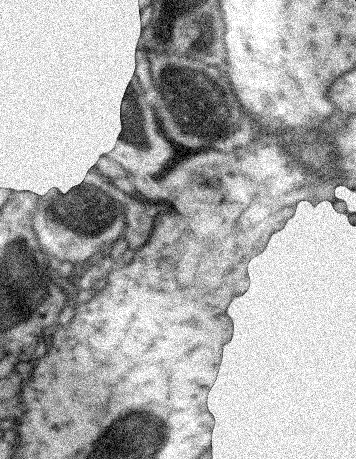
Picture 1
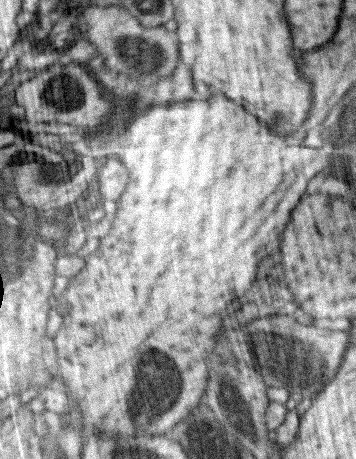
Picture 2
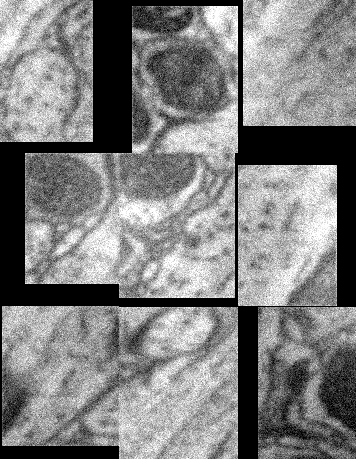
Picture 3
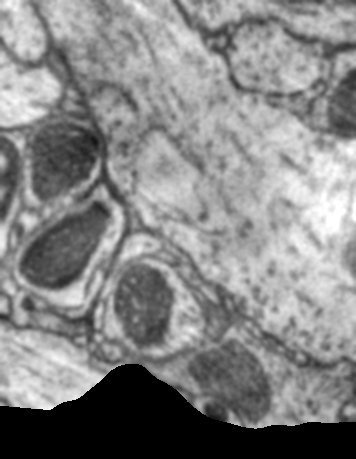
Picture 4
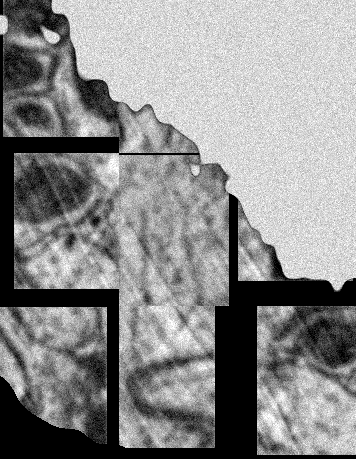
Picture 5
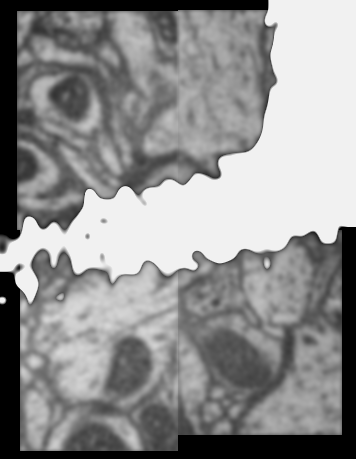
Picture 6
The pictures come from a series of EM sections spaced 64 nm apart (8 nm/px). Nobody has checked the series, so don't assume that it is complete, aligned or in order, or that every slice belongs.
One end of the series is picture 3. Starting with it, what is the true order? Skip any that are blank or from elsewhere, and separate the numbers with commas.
3, 4, 1, 5, 2, 6

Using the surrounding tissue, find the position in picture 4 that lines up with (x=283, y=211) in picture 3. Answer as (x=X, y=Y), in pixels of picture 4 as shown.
(x=317, y=315)

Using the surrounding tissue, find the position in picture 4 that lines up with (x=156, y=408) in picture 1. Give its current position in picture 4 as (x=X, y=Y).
(x=338, y=225)

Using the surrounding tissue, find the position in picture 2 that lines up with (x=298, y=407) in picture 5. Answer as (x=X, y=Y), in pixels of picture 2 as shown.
(x=226, y=37)

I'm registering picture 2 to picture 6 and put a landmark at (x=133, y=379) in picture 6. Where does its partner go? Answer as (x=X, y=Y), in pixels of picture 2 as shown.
(x=164, y=392)

